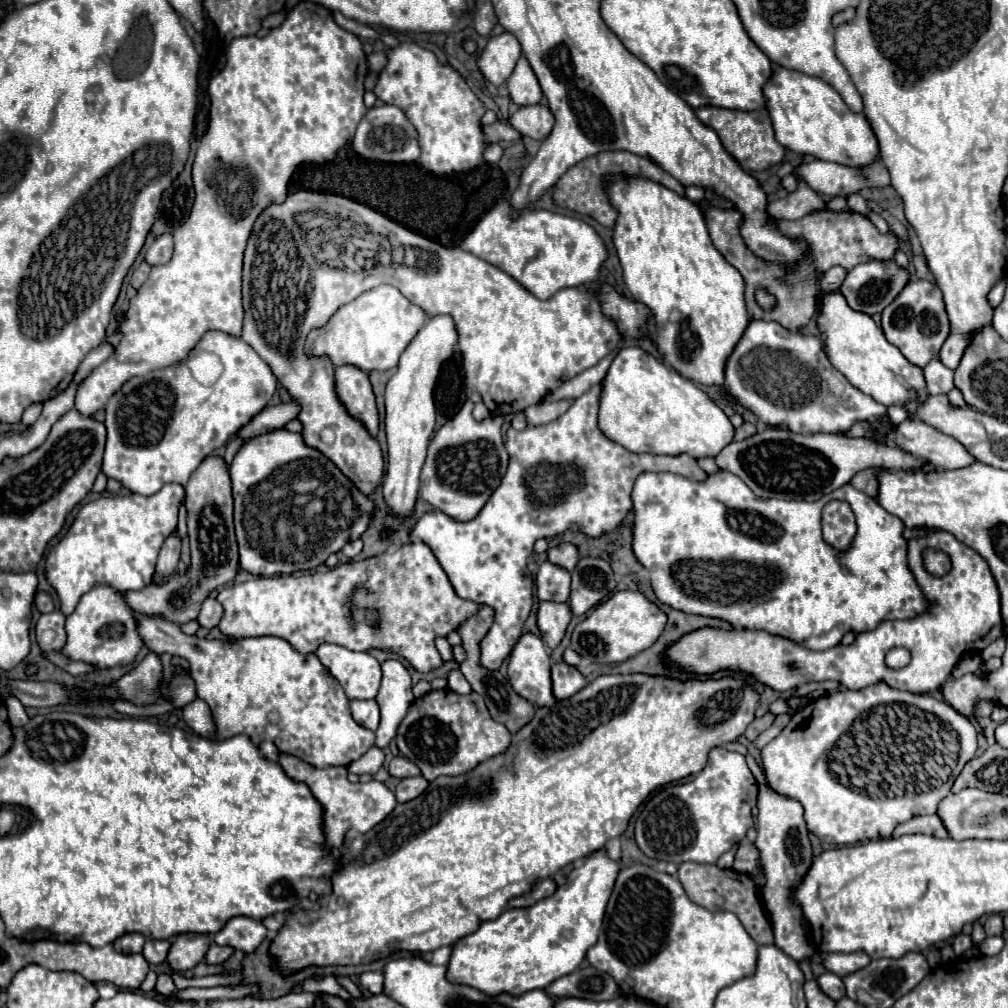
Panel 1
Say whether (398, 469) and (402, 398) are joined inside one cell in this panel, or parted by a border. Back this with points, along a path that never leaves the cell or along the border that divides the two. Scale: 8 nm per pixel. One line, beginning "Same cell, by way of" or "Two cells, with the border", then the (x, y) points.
Same cell, by way of (396, 434)

